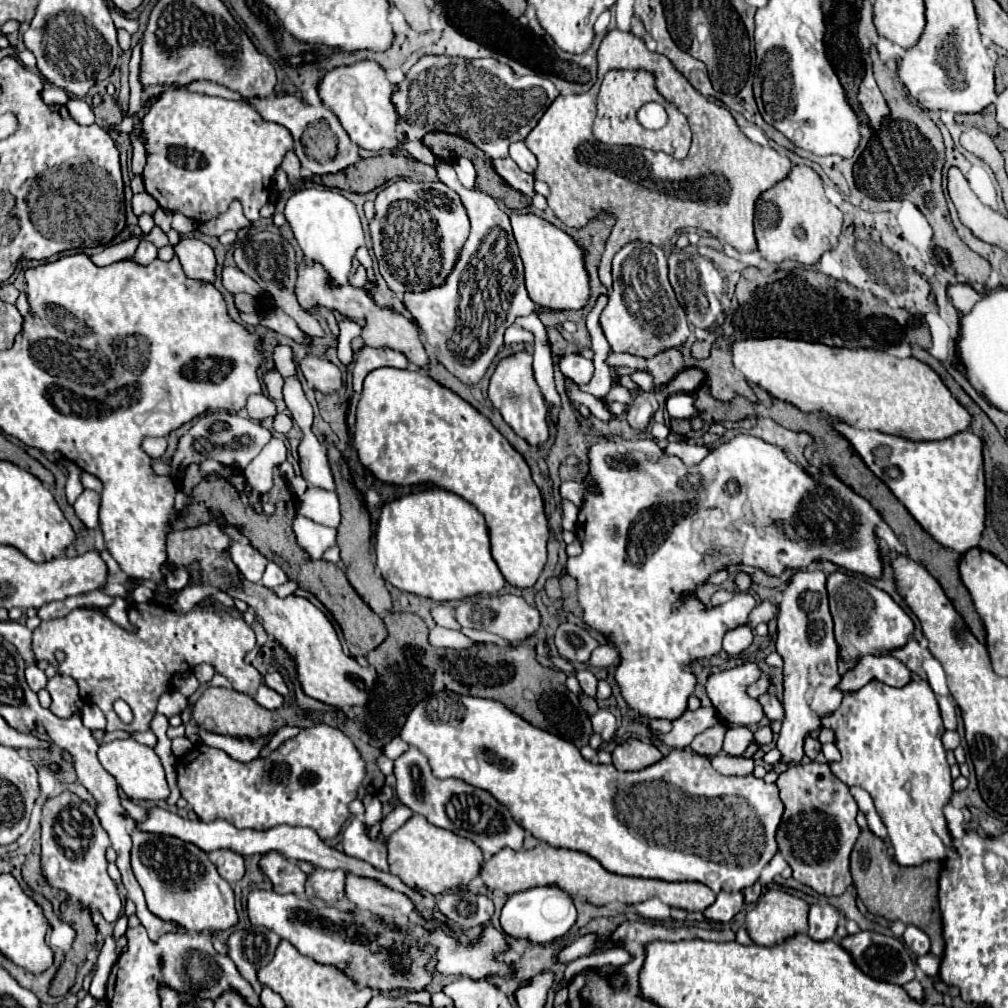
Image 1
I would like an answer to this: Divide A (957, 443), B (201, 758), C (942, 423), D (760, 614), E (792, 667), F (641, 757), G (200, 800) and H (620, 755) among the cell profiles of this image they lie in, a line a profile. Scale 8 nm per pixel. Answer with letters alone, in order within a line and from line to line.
A
B G
C
D
E
F H

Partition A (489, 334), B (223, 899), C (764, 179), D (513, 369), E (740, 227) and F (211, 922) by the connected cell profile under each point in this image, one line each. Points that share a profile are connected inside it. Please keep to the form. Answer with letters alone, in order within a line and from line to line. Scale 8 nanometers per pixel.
A
B F
C E
D

